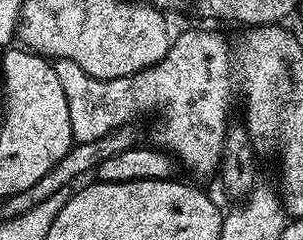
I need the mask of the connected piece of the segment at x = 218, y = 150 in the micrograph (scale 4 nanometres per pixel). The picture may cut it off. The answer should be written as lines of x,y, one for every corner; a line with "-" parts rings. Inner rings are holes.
185,32
181,37
174,39
170,43
167,54
157,64
151,65
149,68
143,69
142,72
136,72
134,76
124,76
123,78
115,78
114,80
100,80
91,74
84,72
79,66
79,62
71,62
70,60
53,60
52,65
55,74
59,74
59,86
63,86
63,94
67,94
67,114
71,114
71,130
76,143
86,144
95,138
103,138
103,134
111,134
117,128
124,128
134,123
140,112
157,112
160,108
165,108
165,125
157,132
156,143
164,146
178,161
181,160
187,167
193,168
193,172
197,176
209,176
212,172
216,173
221,167
221,154
225,150
225,132
231,123
229,117
229,107
233,104
233,48
220,36
217,32

